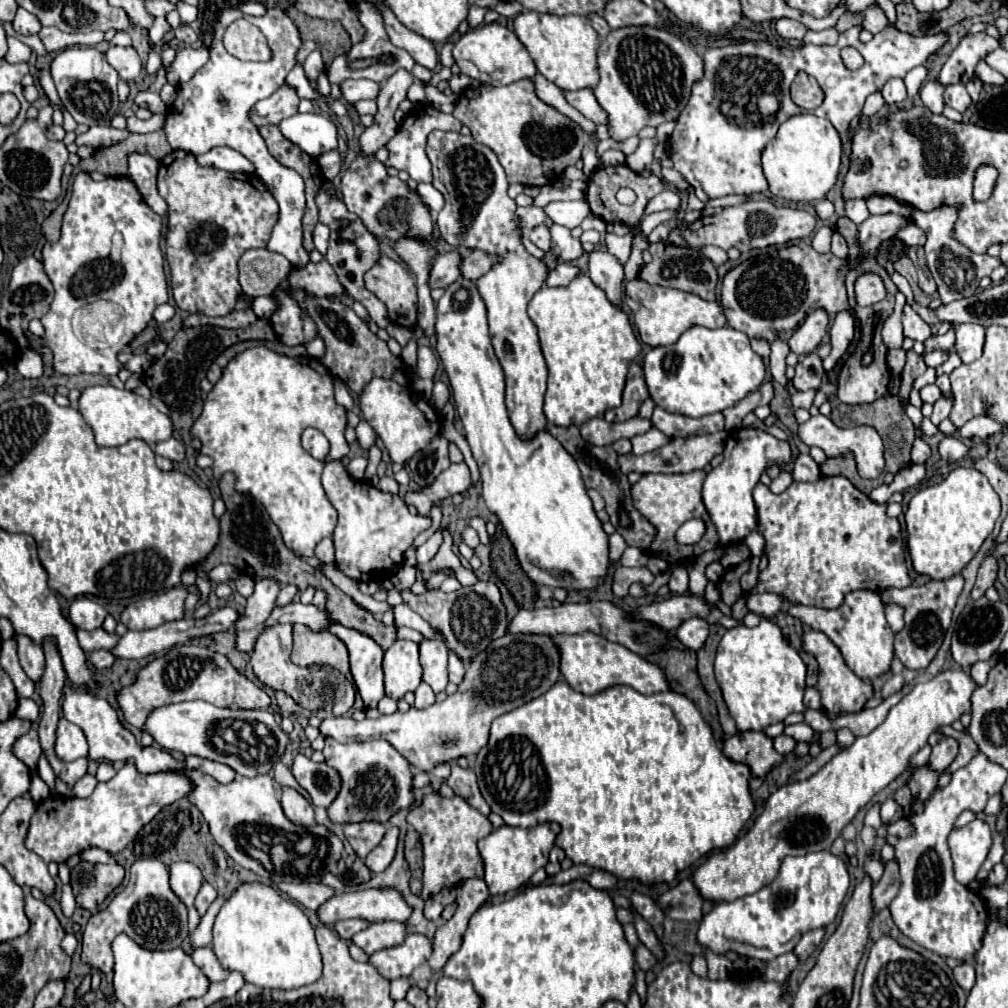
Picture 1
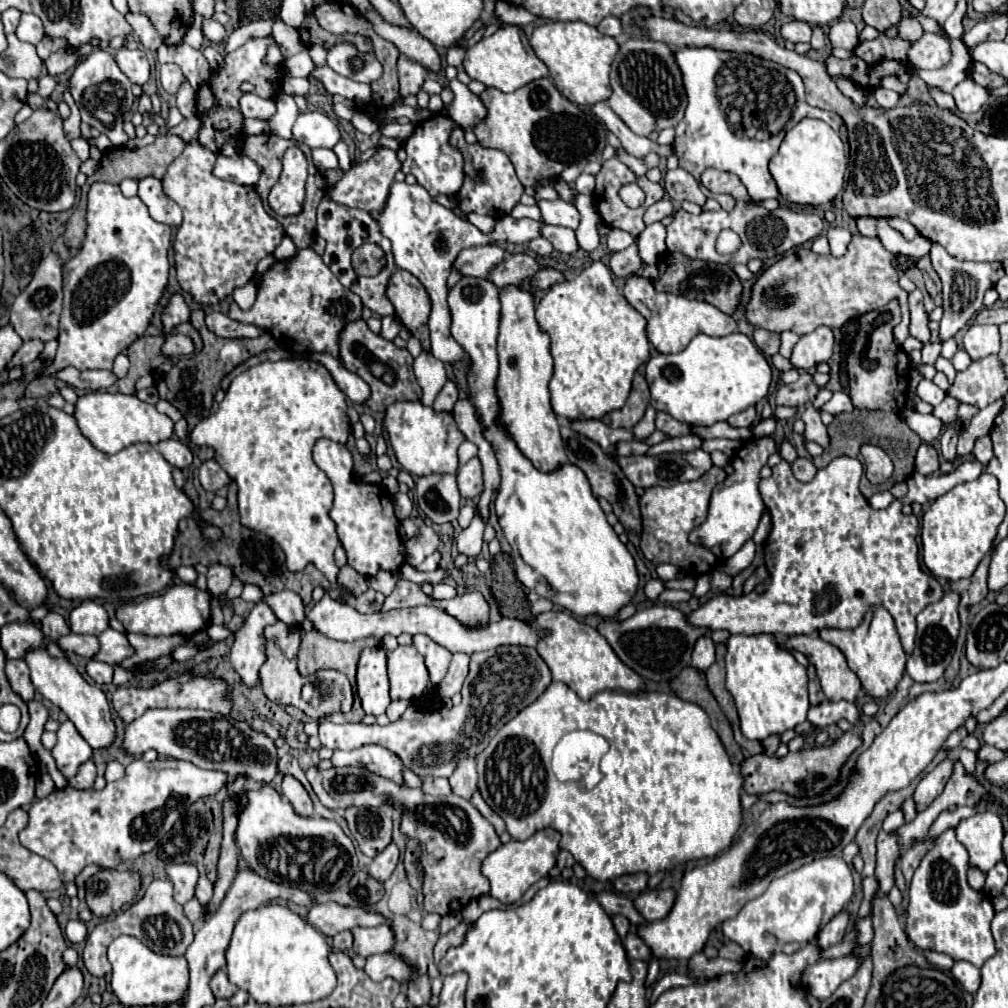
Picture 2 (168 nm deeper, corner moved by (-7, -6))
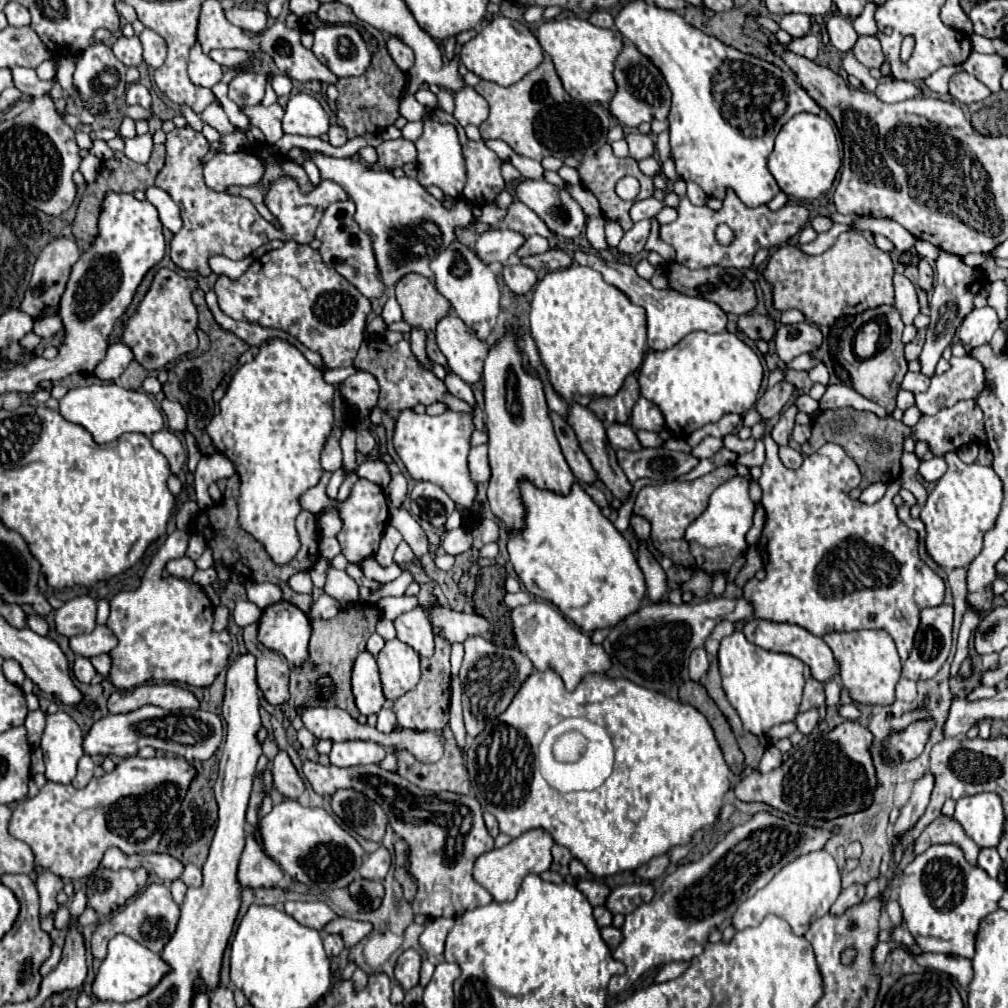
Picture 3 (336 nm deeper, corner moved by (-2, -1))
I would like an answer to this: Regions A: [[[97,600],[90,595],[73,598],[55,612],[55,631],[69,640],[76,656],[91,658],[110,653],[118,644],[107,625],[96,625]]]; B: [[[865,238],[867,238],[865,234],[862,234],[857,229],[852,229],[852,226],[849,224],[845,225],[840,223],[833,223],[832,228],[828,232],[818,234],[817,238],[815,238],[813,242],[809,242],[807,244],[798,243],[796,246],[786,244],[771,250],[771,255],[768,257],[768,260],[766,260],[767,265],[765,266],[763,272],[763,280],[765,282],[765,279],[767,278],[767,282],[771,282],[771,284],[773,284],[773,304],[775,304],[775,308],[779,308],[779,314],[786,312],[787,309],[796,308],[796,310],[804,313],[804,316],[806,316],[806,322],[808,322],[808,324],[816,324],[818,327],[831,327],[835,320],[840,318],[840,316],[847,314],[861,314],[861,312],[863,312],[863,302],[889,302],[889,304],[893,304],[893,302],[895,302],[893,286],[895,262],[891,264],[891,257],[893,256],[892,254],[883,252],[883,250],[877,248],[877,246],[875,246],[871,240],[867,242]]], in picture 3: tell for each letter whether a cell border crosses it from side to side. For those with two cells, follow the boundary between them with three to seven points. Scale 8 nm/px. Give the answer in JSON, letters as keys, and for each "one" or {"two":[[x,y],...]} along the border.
{"A":{"two":[[96,625],[91,631],[73,635],[68,639]]},"B":{"two":[[851,229],[843,231],[820,254],[809,255],[796,246]]}}

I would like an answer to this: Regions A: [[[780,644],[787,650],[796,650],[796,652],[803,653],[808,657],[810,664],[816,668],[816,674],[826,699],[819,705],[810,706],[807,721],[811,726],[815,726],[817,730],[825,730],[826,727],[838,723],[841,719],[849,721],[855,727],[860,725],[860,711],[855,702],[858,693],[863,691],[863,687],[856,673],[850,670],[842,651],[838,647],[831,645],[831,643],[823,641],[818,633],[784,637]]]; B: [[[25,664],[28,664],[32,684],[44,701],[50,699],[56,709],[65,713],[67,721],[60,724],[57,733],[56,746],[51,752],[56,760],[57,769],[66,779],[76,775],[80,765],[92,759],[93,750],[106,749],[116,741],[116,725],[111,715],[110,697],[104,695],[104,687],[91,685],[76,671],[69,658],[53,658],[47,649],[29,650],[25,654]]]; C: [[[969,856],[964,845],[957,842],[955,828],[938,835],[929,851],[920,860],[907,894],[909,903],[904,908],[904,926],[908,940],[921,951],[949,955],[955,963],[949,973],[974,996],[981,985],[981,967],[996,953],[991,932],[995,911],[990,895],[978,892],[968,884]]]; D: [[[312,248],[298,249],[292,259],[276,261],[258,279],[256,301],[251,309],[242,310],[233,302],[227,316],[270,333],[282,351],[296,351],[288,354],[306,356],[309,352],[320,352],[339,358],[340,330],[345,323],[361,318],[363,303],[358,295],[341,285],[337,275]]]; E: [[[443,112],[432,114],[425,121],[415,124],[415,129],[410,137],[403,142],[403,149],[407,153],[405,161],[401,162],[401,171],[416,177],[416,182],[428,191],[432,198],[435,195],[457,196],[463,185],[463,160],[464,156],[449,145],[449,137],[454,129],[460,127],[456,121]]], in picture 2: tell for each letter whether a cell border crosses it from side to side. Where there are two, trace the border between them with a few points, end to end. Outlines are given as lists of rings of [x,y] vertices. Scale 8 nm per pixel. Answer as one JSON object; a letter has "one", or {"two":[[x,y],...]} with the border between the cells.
{"A":{"two":[[826,699],[833,701],[843,699],[854,703]]},"B":{"two":[[68,720],[79,734],[93,749]]},"C":{"two":[[955,961],[968,960],[980,968]]},"D":"one","E":"one"}

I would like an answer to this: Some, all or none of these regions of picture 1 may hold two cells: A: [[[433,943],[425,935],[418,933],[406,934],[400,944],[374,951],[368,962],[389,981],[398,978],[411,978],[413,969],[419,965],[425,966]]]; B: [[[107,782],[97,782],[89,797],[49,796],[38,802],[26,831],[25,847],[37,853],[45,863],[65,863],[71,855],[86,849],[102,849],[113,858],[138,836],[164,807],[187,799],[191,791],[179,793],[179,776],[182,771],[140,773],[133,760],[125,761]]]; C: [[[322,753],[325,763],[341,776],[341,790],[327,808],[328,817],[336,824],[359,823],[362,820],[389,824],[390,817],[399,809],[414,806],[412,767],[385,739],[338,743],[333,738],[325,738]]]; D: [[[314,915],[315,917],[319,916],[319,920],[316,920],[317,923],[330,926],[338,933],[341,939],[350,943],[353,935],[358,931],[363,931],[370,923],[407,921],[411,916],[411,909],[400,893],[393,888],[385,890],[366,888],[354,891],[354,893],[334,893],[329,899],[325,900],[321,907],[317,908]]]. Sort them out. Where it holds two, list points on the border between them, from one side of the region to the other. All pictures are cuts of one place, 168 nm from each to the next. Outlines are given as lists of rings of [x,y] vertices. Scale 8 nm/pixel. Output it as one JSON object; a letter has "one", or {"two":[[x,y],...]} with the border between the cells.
{"A":"one","B":"one","C":"one","D":{"two":[[369,923],[362,918],[345,918],[337,920],[330,926]]}}

